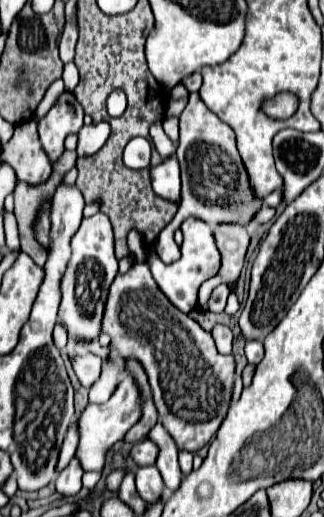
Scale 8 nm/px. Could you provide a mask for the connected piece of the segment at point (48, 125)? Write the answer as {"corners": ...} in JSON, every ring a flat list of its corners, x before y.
{"corners":[[62,93,56,105,48,111,44,119,38,121,38,133,44,151,54,163,64,151,64,139,70,133,78,133,82,127,84,111,72,93]]}

